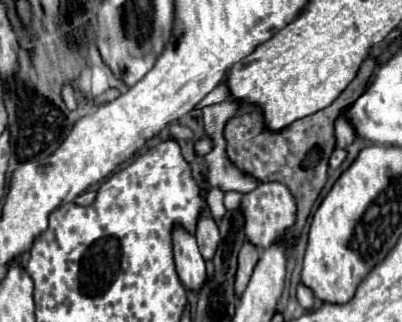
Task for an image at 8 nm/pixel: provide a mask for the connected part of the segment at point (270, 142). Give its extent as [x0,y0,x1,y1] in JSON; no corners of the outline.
[224,57,376,245]

